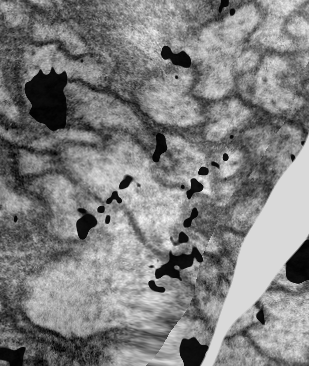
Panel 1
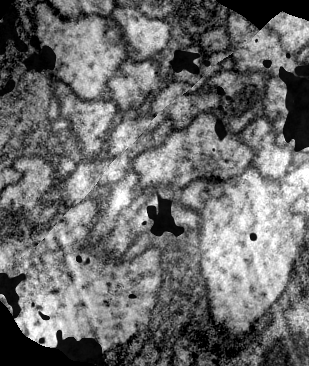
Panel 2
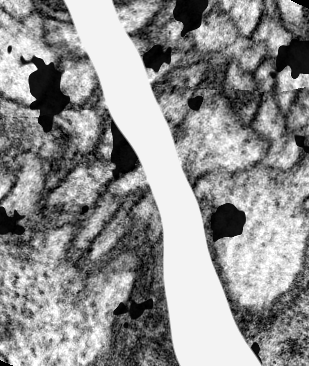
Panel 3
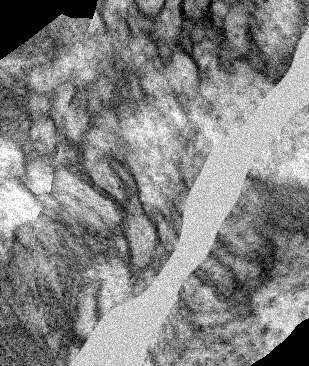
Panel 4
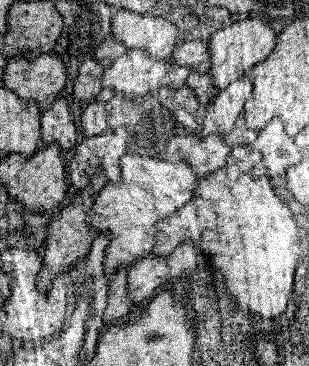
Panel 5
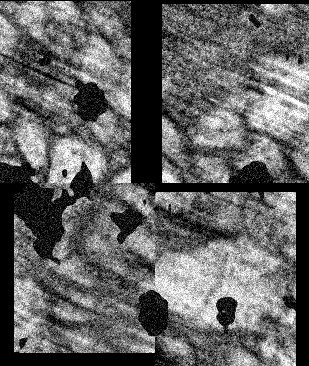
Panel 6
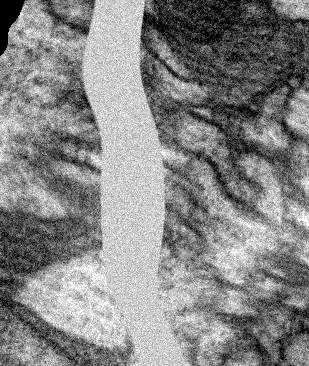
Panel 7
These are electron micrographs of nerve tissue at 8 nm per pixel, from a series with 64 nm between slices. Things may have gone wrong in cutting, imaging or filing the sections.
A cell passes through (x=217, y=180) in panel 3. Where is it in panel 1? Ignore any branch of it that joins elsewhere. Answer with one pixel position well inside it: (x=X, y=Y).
(x=100, y=283)

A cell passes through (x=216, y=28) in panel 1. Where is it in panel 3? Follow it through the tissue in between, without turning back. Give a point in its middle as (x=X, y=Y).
(x=11, y=58)

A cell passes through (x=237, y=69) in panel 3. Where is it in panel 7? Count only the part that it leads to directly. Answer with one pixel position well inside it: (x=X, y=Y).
(x=301, y=299)

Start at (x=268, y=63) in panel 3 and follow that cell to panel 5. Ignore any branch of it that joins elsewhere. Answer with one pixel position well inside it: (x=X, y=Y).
(x=202, y=82)

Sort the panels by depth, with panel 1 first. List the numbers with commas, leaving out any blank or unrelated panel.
1, 5, 6, 4, 2, 7, 3

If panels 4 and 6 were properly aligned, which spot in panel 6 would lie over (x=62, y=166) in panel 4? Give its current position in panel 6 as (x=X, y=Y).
(x=247, y=153)

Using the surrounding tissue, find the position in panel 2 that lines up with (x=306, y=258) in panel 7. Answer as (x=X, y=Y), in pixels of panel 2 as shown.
(x=237, y=81)

